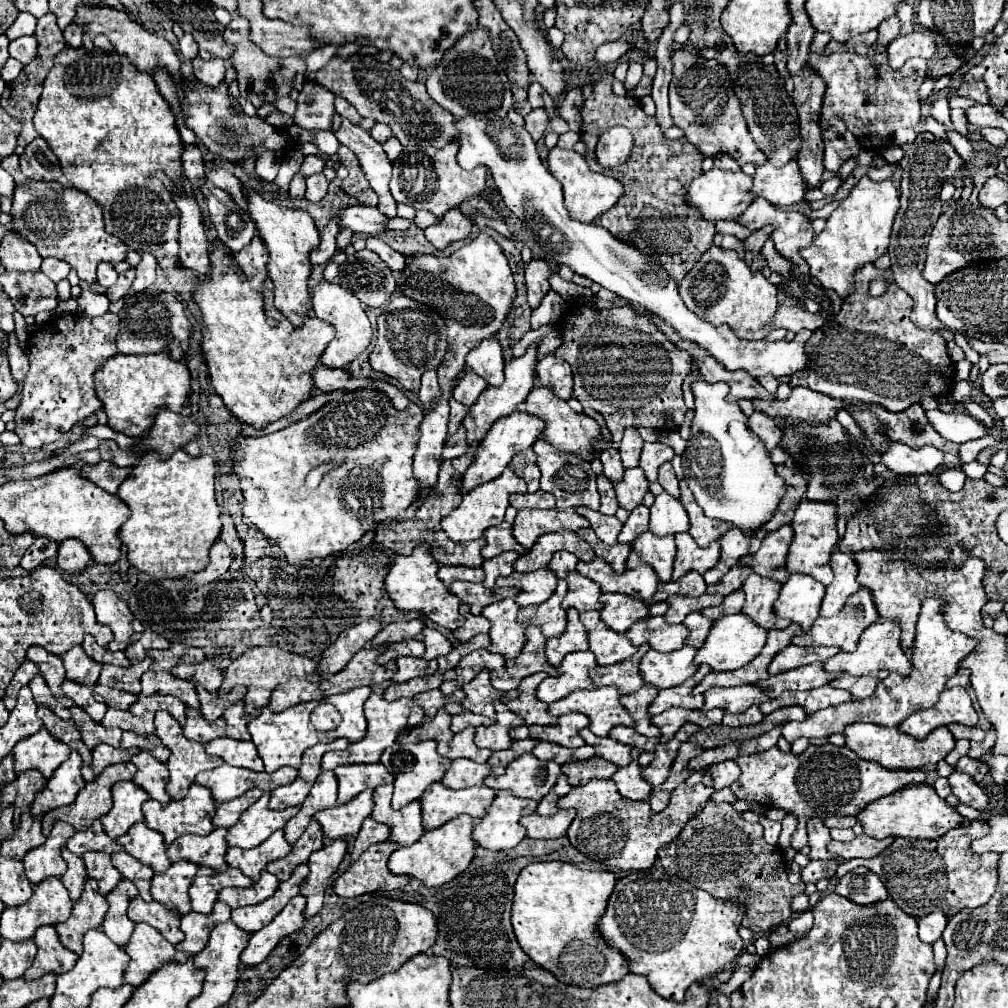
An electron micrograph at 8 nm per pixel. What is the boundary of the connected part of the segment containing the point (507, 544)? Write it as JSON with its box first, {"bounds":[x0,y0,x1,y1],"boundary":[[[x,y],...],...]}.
{"bounds":[482,521,524,559],"boundary":[[[506,521],[486,529],[484,539],[486,539],[486,547],[482,549],[484,559],[492,559],[504,551],[518,551],[520,555],[524,553],[524,547],[520,547],[520,543],[516,543],[512,535],[512,525],[508,525]]]}

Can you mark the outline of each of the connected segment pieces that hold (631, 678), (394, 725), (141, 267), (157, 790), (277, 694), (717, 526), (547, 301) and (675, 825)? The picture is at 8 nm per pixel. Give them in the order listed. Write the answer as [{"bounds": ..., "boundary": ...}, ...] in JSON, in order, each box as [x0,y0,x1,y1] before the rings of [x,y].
[{"bounds":[592,645,650,695],"boundary":[[[642,645],[636,655],[632,655],[632,659],[626,659],[622,663],[616,665],[608,665],[608,667],[596,667],[592,669],[592,679],[596,679],[596,687],[604,687],[604,685],[616,685],[620,695],[628,695],[634,693],[642,687],[642,677],[638,671],[640,659],[642,655],[648,651],[650,647]]]},{"bounds":[322,693,424,771],"boundary":[[[372,693],[364,705],[366,719],[368,719],[368,731],[366,737],[358,743],[352,743],[346,751],[330,751],[322,757],[322,771],[332,771],[338,765],[348,765],[348,763],[376,763],[380,761],[380,755],[386,747],[390,747],[396,737],[406,731],[416,727],[424,719],[422,707],[414,699],[396,699],[396,701],[386,701],[380,693]]]},{"bounds":[134,253,156,293],"boundary":[[[142,253],[142,261],[136,267],[136,279],[134,279],[134,293],[142,293],[156,281],[156,259],[152,253]]]},{"bounds":[132,751,170,803],"boundary":[[[148,751],[134,755],[132,763],[136,765],[136,775],[132,781],[136,785],[140,785],[140,789],[144,789],[152,799],[156,799],[160,803],[168,803],[170,797],[164,791],[164,787],[168,783],[166,765],[160,763],[158,759],[154,759],[152,755],[148,755]]]},{"bounds":[268,679,314,713],"boundary":[[[290,679],[290,681],[278,685],[278,687],[272,691],[272,697],[270,697],[268,707],[270,707],[274,713],[280,713],[280,711],[286,711],[286,709],[292,707],[292,705],[306,703],[306,701],[312,699],[310,687],[314,687],[314,685],[310,685],[308,681]]]},{"bounds":[680,481,730,547],"boundary":[[[680,481],[680,503],[688,511],[688,517],[690,517],[690,531],[688,533],[694,537],[698,547],[708,547],[712,541],[720,539],[730,529],[730,525],[724,521],[704,517],[704,511],[696,505],[694,495],[688,489],[686,481]]]},{"bounds":[532,289,568,329],"boundary":[[[550,289],[542,303],[532,311],[532,329],[556,323],[566,313],[566,309],[568,309],[566,301],[560,299],[560,295],[556,295],[556,291]]]},{"bounds":[558,779,712,871],"boundary":[[[592,779],[586,785],[572,787],[572,791],[558,801],[558,807],[576,809],[576,817],[568,827],[566,837],[570,839],[572,847],[576,847],[582,855],[604,865],[618,867],[622,871],[642,871],[654,865],[658,849],[680,835],[688,819],[696,817],[704,809],[712,793],[712,787],[688,787],[686,783],[682,783],[672,791],[668,807],[658,815],[652,815],[648,801],[624,799],[616,791],[612,779]]]}]

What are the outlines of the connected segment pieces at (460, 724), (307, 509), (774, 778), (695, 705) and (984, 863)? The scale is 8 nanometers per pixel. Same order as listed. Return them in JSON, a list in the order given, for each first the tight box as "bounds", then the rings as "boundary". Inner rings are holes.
[{"bounds":[444,703,494,733],"boundary":[[[446,703],[444,711],[450,713],[450,717],[452,717],[452,731],[454,733],[458,733],[458,731],[462,731],[466,727],[478,727],[478,725],[492,725],[494,723],[494,719],[472,715],[470,711],[462,709],[460,703]]]},{"bounds":[230,389,424,565],"boundary":[[[360,389],[354,393],[340,393],[310,417],[290,423],[276,433],[242,441],[234,439],[230,443],[234,447],[230,459],[244,493],[244,517],[280,545],[290,565],[346,551],[362,537],[364,521],[398,521],[418,499],[418,481],[412,477],[412,455],[416,453],[416,439],[420,439],[422,419],[424,413],[416,403],[398,411],[384,393]],[[322,463],[338,463],[338,467],[324,475],[316,489],[306,489],[304,479],[308,471]]]},{"bounds":[732,743,926,851],"boundary":[[[830,743],[820,745],[820,747],[808,747],[804,753],[794,755],[792,751],[780,751],[778,747],[770,747],[762,753],[754,753],[748,757],[736,757],[736,763],[742,769],[742,775],[732,783],[732,791],[738,799],[744,801],[756,801],[768,809],[772,807],[780,807],[786,809],[788,813],[794,813],[798,817],[798,827],[796,833],[792,833],[792,847],[796,851],[800,851],[802,847],[806,847],[808,843],[808,835],[806,835],[806,821],[814,815],[818,817],[830,817],[830,815],[858,815],[868,803],[886,797],[902,787],[908,785],[918,785],[926,781],[926,773],[924,771],[888,771],[882,765],[878,765],[876,761],[864,761],[860,759],[854,751],[850,751],[848,747],[834,747]]]},{"bounds":[648,667,710,717],"boundary":[[[700,667],[692,679],[684,681],[680,687],[670,687],[670,689],[664,689],[664,691],[658,691],[652,707],[648,709],[648,713],[654,717],[654,715],[660,715],[664,713],[666,709],[670,707],[684,707],[684,709],[702,709],[702,703],[704,703],[704,697],[702,695],[692,695],[692,687],[696,683],[700,683],[706,675],[710,673],[708,667]]]},{"bounds":[858,821,998,919],"boundary":[[[972,821],[966,827],[956,827],[948,831],[944,837],[934,841],[920,839],[894,839],[894,843],[884,849],[874,859],[858,859],[858,867],[868,867],[872,873],[880,877],[886,885],[888,895],[896,905],[902,907],[906,915],[916,919],[940,909],[946,917],[956,915],[958,911],[970,907],[980,907],[988,903],[998,883],[998,855],[984,853],[978,855],[970,849],[972,839],[984,837],[988,833],[988,825],[982,821]]]}]

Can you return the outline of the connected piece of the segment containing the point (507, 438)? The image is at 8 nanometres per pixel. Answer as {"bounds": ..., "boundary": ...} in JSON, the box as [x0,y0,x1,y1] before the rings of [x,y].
{"bounds":[458,411,544,493],"boundary":[[[514,411],[512,415],[498,419],[492,425],[492,429],[486,433],[486,437],[480,441],[470,467],[460,477],[460,481],[458,481],[460,483],[460,493],[466,493],[472,487],[478,487],[480,483],[488,483],[488,481],[496,479],[516,453],[520,453],[520,451],[524,451],[524,449],[534,445],[534,441],[538,439],[542,429],[544,429],[544,423],[538,417],[528,415],[528,413],[520,413],[520,411]]]}

